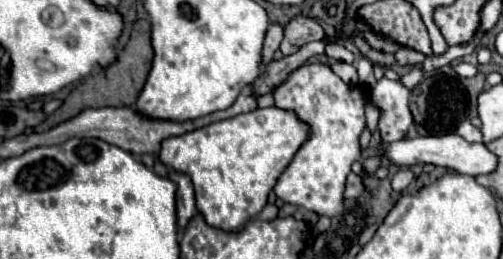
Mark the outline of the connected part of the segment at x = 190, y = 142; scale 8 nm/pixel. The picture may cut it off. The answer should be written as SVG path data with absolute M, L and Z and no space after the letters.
M271 106L165 138L159 160L167 168L187 174L193 180L197 210L209 226L223 232L237 232L243 224L259 216L279 174L287 168L307 136L309 128L305 128L293 112Z

